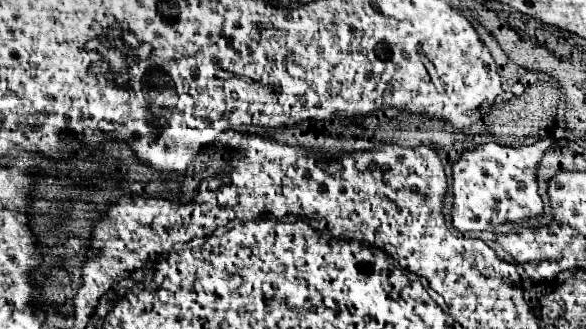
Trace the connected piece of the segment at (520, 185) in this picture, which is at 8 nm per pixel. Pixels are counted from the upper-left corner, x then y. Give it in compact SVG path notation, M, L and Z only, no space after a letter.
M539 140L533 146L501 146L489 142L469 150L453 164L453 226L457 232L485 232L499 224L523 222L543 214L543 200L537 192L537 166L543 154L557 148L557 140Z

